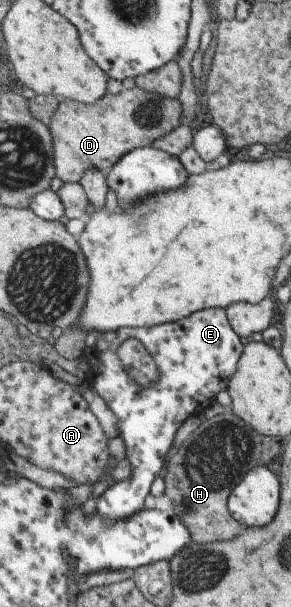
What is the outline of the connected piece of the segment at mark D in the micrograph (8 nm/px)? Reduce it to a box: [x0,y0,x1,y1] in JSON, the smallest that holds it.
[49,85,184,184]

